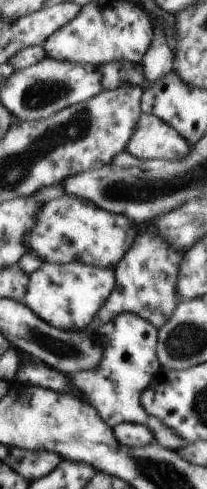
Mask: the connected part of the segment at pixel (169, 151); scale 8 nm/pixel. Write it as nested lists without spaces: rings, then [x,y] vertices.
[[[142,113],[126,144],[126,152],[141,161],[182,160],[190,152],[190,145],[158,116]]]

